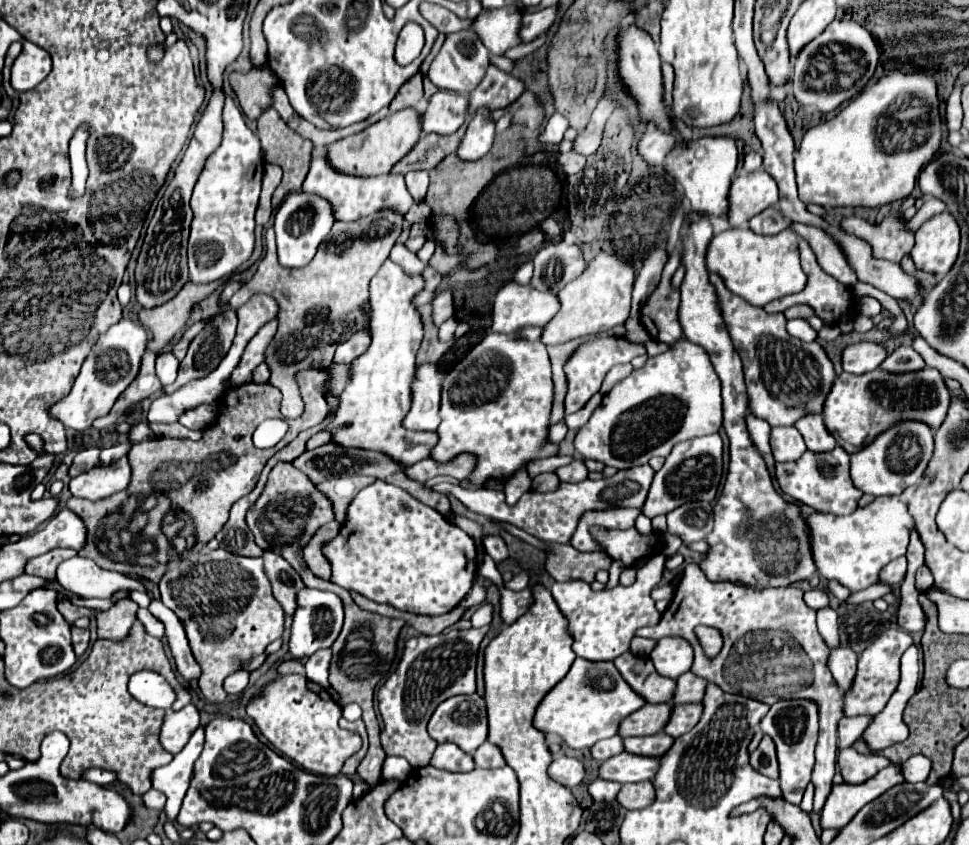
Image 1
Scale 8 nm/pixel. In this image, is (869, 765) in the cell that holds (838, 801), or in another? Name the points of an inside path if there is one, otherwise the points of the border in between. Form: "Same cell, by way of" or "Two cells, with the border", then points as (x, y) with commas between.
Two cells, with the border (845, 782), (852, 785), (865, 783), (882, 769), (891, 765), (891, 763)

